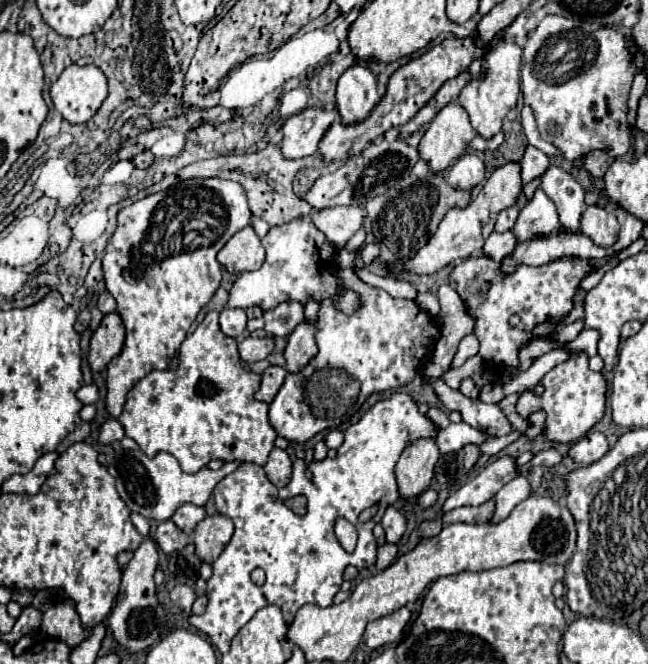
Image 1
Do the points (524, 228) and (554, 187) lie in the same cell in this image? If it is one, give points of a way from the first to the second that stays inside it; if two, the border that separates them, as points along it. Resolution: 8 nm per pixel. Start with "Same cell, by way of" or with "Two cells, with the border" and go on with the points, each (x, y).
Two cells, with the border (540, 188), (557, 206), (557, 215), (559, 216), (558, 232)

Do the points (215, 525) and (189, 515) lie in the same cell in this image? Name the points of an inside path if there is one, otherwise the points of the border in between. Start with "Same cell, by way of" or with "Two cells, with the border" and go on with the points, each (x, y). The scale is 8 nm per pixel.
Two cells, with the border (191, 537), (193, 531), (195, 531), (195, 527), (201, 521), (203, 521), (205, 517), (208, 516)

